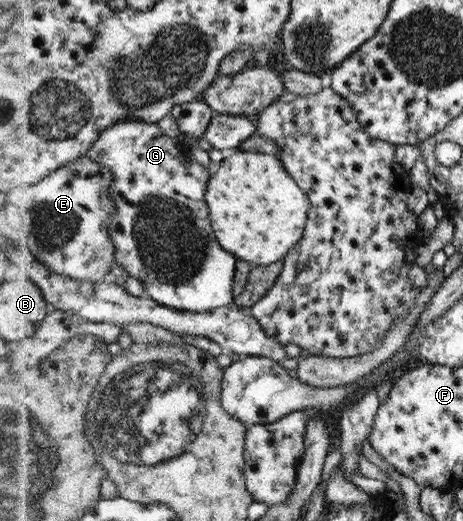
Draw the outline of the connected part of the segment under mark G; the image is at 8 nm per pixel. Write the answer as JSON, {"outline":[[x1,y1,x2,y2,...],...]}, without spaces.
{"outline":[[123,119,121,123,115,124,114,127,106,128,92,150,83,157,89,160,97,160,99,164,106,164,114,172,114,185,110,192,112,193,113,201,117,203,117,212,119,214,112,216,110,231,115,246,118,248,118,264,121,264,130,273,131,277,145,283,148,296,153,297,169,308,182,310,183,312,211,312,234,304,237,297,234,293,234,288,240,260,230,249,223,248,214,229,212,212,207,198,210,180,213,178,210,168,205,168,201,162,197,162,192,158,185,149,177,146,175,137,171,138,171,136,163,134,163,130,159,128,158,123,148,123,139,119]]}

